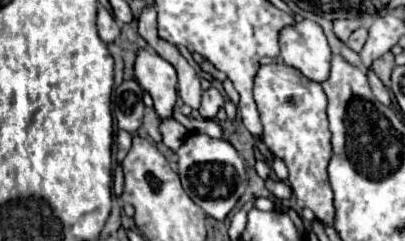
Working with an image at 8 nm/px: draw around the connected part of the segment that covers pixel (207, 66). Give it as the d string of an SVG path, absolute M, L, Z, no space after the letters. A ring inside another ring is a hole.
M194 54L194 60L196 60L196 64L198 64L206 74L210 74L212 78L216 78L216 80L220 80L220 82L226 80L226 74L222 74L220 70L216 70L208 60L204 60L204 58L200 58L200 56L196 56L196 54Z

